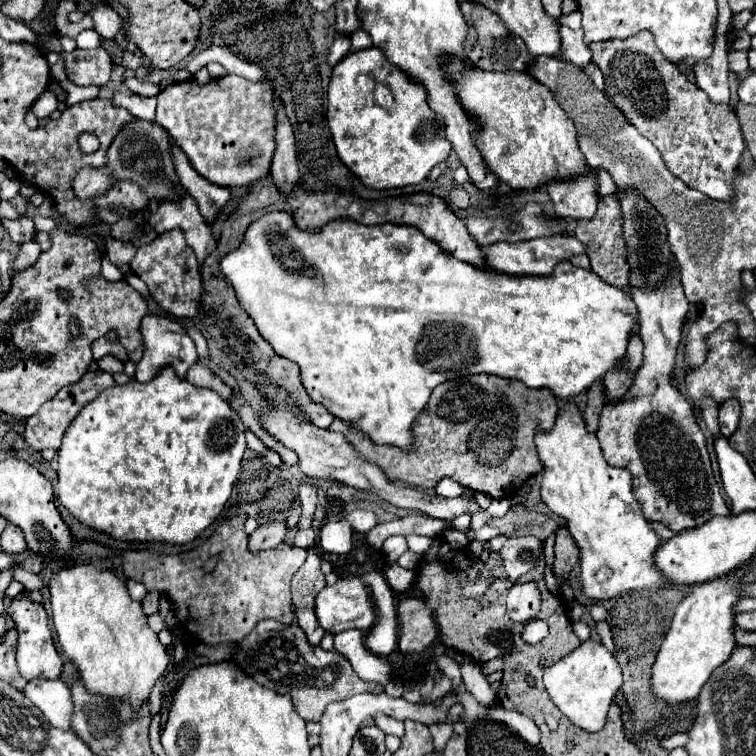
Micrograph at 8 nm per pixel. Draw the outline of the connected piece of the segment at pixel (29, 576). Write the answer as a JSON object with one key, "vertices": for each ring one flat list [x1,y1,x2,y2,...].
{"vertices":[[16,567,14,579,18,579,24,585,24,589,28,589,28,591,40,591,44,587,44,583,42,583,42,579,38,575,34,575,32,571,26,571,22,567]]}

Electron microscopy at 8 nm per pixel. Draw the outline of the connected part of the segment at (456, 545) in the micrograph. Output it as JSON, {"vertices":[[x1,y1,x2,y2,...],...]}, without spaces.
{"vertices":[[444,531,442,539,444,539,448,545,452,545,452,549,466,549,466,545,468,545,466,535,464,535,464,533,460,533,460,531,456,531,456,533]]}

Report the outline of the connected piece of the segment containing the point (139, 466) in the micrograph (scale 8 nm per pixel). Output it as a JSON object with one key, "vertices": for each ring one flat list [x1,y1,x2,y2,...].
{"vertices":[[164,369,148,383,134,381,104,389,78,413,58,449,58,499,82,525,118,541,184,545,222,513,238,479,244,451,244,425,230,405,218,393,198,389,180,381,172,369]]}

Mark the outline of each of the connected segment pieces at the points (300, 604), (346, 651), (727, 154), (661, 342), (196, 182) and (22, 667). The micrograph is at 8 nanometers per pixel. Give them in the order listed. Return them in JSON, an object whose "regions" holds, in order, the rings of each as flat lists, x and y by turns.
{"regions":[[[308,547,308,557,304,565,292,579,292,601,296,607,298,627,304,629,310,645,320,645,324,631,316,625,316,615,312,613,312,601,320,589,326,587,324,575,320,571,320,557,314,547]],[[350,629,334,635,334,649,350,661,354,673,362,681,374,681,380,685,386,685,390,681,390,667,384,661,376,663,374,653,370,653,364,645,362,631]],[[640,31,628,39,608,39,592,43,590,49,592,49,592,61,604,73,606,91,614,97,616,105,624,111,626,119,656,145,670,173,682,179,690,189,698,189,718,201,730,201,734,195,734,181,740,173,742,151,744,151,744,135,734,109,724,103,712,103,708,95,702,89,698,89,682,73,678,65,674,65,660,53,652,33,648,31]],[[680,279,672,281,668,289,630,289,634,303,640,311,640,339,644,341,644,365,640,373,636,373,636,381,632,391,624,397,624,401,616,405,604,405,598,427,598,441,604,451,604,459,614,465,628,469,632,473,634,493,644,507,644,515,650,521,658,521,672,531,692,529,704,525,714,515,728,515,730,509,720,493,720,487,712,475,710,455,706,449,704,433,696,421,694,407,690,401,672,385,672,371,676,365,676,351,680,345,682,321,688,313,688,299,684,297]],[[172,145,172,157,174,157,176,173,180,175,182,185,196,199,202,217,208,221,208,225,212,225,216,221,220,209,232,199,232,193,226,187,214,185,214,183,206,181,204,177,200,177,194,171,194,167,190,165,188,157,184,155,184,151,180,151,178,145]],[[20,593,18,597,12,599,10,607,8,607,8,615,14,619,16,629,18,629,18,651,16,651,16,659,18,659,18,671,24,679,36,679,36,677,44,677,44,679,58,679,64,667,64,655,56,649,54,639,52,639,52,629,48,625,48,615,46,609,38,603,34,603,30,597,26,597,24,593]]]}

